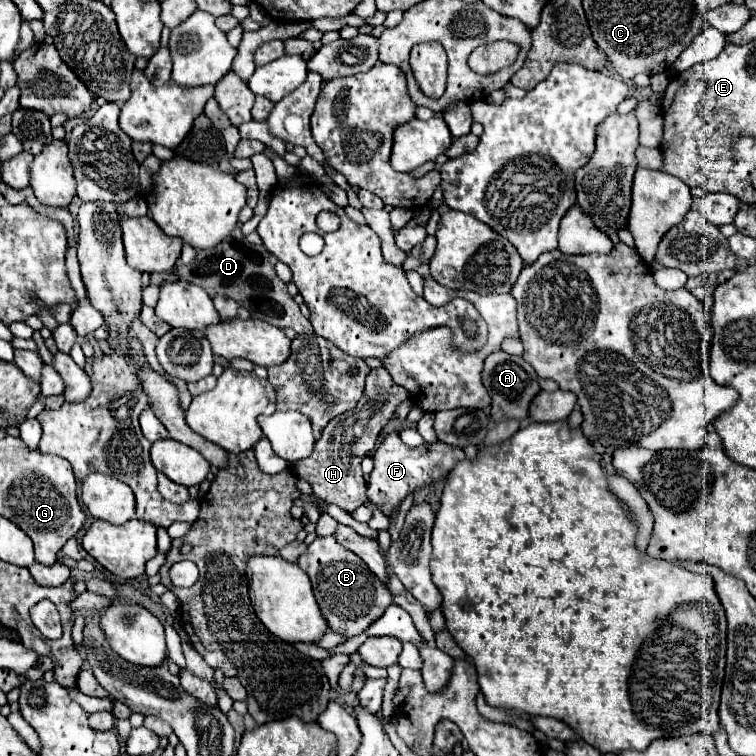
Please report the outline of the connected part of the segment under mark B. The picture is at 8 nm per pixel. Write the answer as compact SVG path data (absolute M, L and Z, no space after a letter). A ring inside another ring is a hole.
M334 536L316 538L298 558L298 564L310 576L316 602L328 628L344 638L362 634L392 604L392 594L386 584L378 582L370 568L356 554L340 546Z

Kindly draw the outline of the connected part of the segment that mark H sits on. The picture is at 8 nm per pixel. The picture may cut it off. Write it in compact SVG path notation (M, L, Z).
M384 368L370 370L364 396L354 406L354 410L348 410L346 414L330 420L330 424L322 430L320 440L316 440L312 456L292 464L296 476L308 480L314 488L314 494L320 500L336 504L344 512L352 514L356 508L360 508L366 502L366 482L362 478L360 462L364 456L368 456L374 450L380 430L392 418L396 406L406 398L408 392L402 386L394 384L394 380Z

